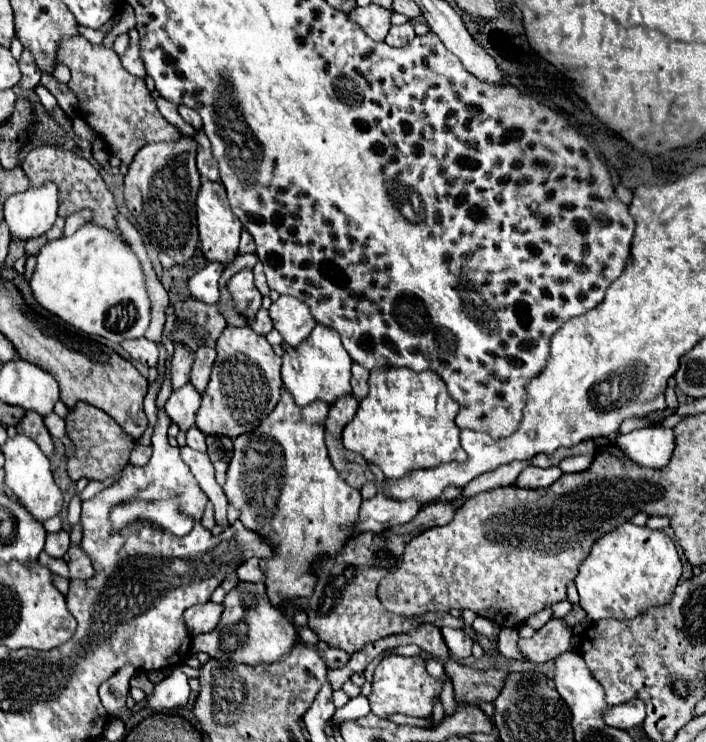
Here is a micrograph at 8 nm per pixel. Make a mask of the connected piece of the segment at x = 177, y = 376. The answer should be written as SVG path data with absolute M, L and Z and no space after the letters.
M176 344L174 358L172 358L172 362L170 362L172 390L182 388L184 384L188 384L188 378L190 378L190 368L192 368L192 354L190 354L190 352L188 352L188 348L184 348L182 344Z

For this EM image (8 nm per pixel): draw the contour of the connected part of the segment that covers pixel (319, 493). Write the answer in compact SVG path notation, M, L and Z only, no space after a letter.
M282 392L282 398L272 414L254 432L242 434L234 440L234 454L228 464L224 494L228 502L240 510L242 524L252 532L260 532L264 540L272 540L272 548L276 548L276 556L260 560L266 592L274 608L282 608L288 600L294 598L312 596L312 588L316 586L316 576L312 576L312 560L340 552L346 540L352 538L348 536L348 528L356 528L356 512L360 512L362 496L338 476L328 458L324 444L324 420L328 408L330 406L324 402L314 402L306 408L298 408L292 396Z

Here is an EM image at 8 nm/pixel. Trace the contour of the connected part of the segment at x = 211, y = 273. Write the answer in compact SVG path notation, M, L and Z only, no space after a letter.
M208 264L194 278L190 278L188 288L192 298L208 304L216 304L220 298L220 292L218 292L220 274L222 274L222 268L218 268L218 264Z

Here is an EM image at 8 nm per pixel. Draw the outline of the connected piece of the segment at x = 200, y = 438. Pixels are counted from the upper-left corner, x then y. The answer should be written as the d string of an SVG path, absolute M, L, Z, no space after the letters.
M192 426L188 432L186 432L186 444L192 448L192 450L198 450L198 452L206 452L206 438L204 434Z

